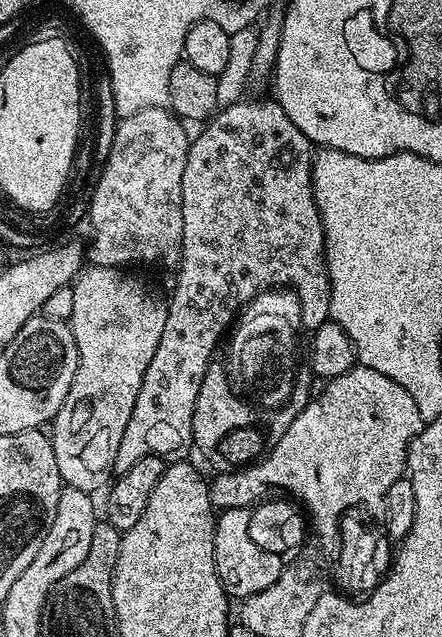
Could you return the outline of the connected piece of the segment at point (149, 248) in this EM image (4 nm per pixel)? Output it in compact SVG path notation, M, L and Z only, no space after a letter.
M151 107L142 109L133 115L123 116L119 120L116 132L112 135L112 148L108 151L108 160L100 171L100 180L95 180L92 189L92 198L86 207L86 219L92 222L92 244L87 244L86 255L97 267L119 267L127 268L128 263L161 263L169 269L175 268L182 257L182 169L186 169L186 157L188 156L188 145L190 134L183 122L168 107Z

